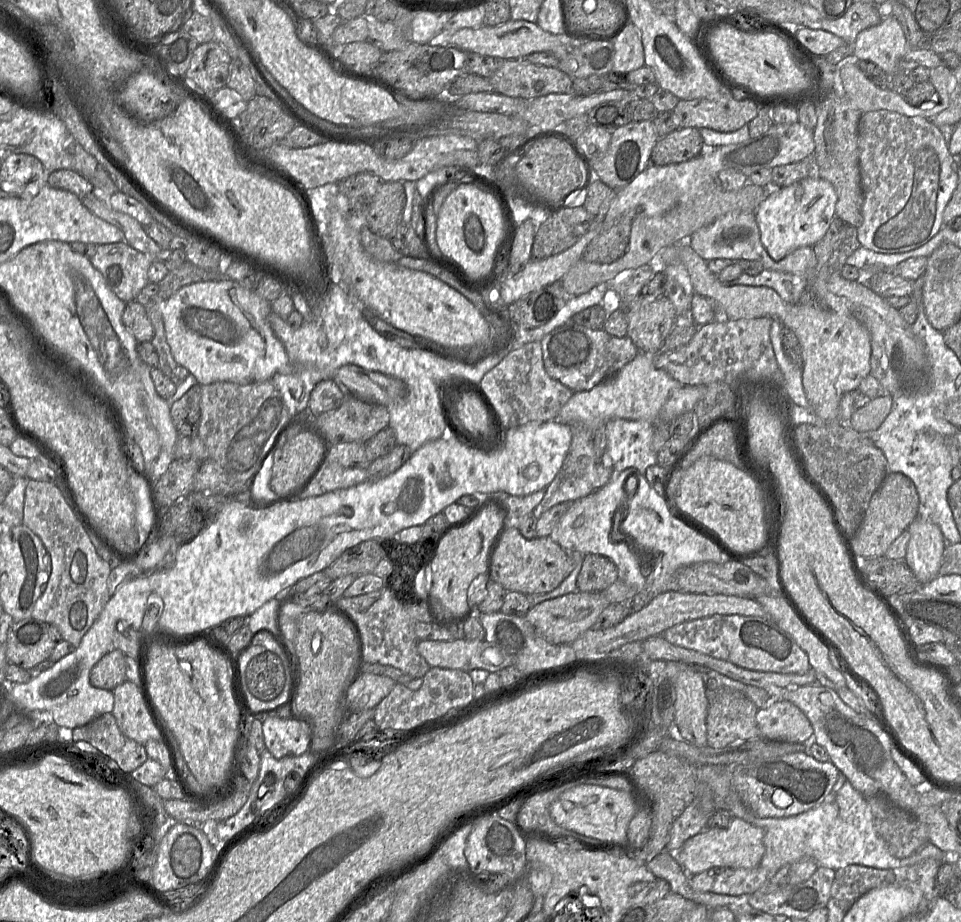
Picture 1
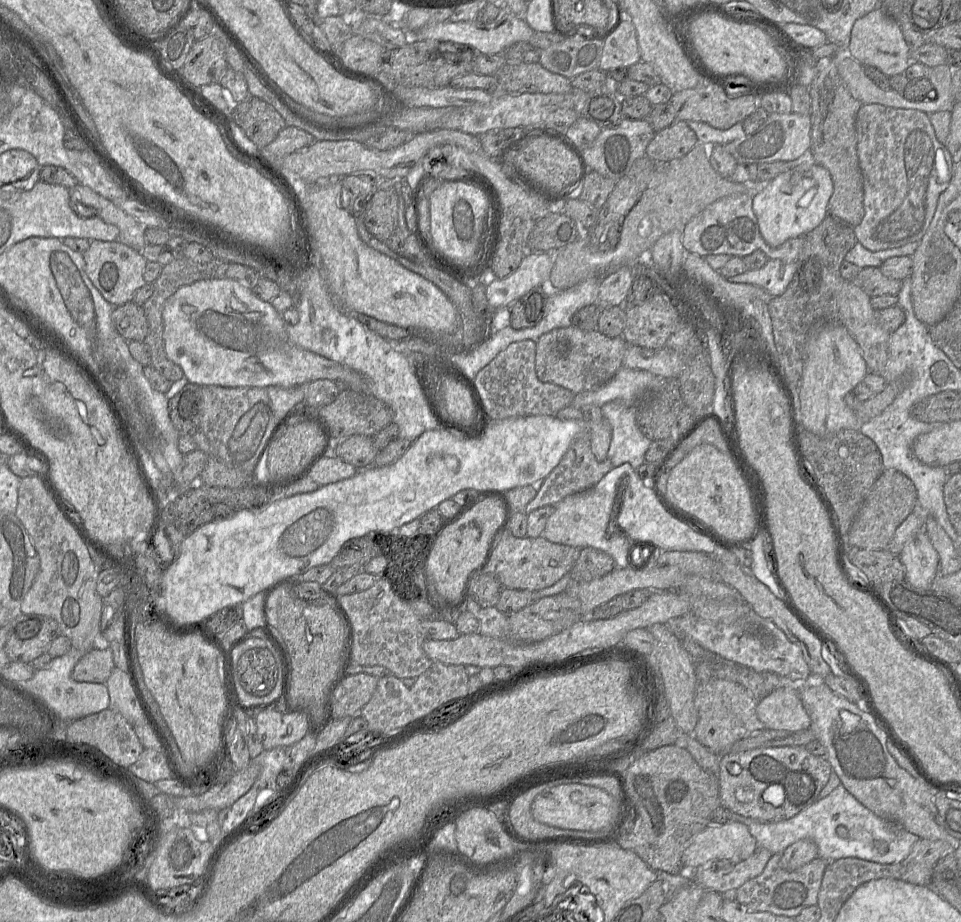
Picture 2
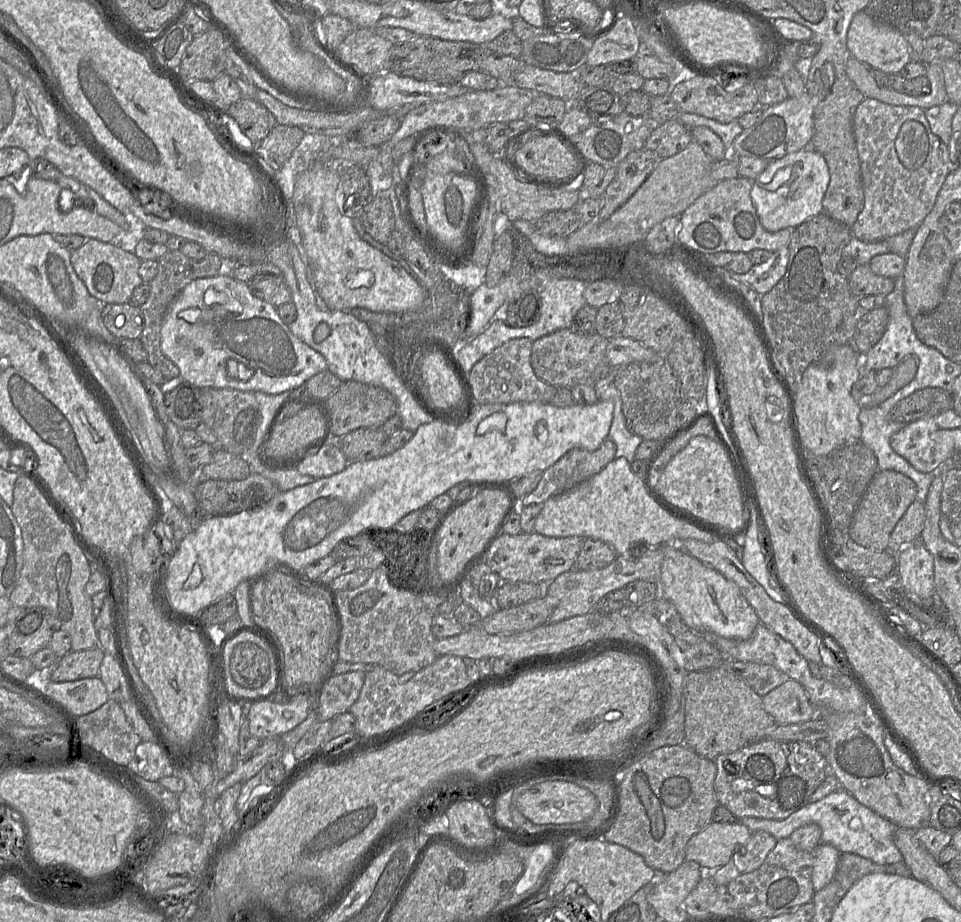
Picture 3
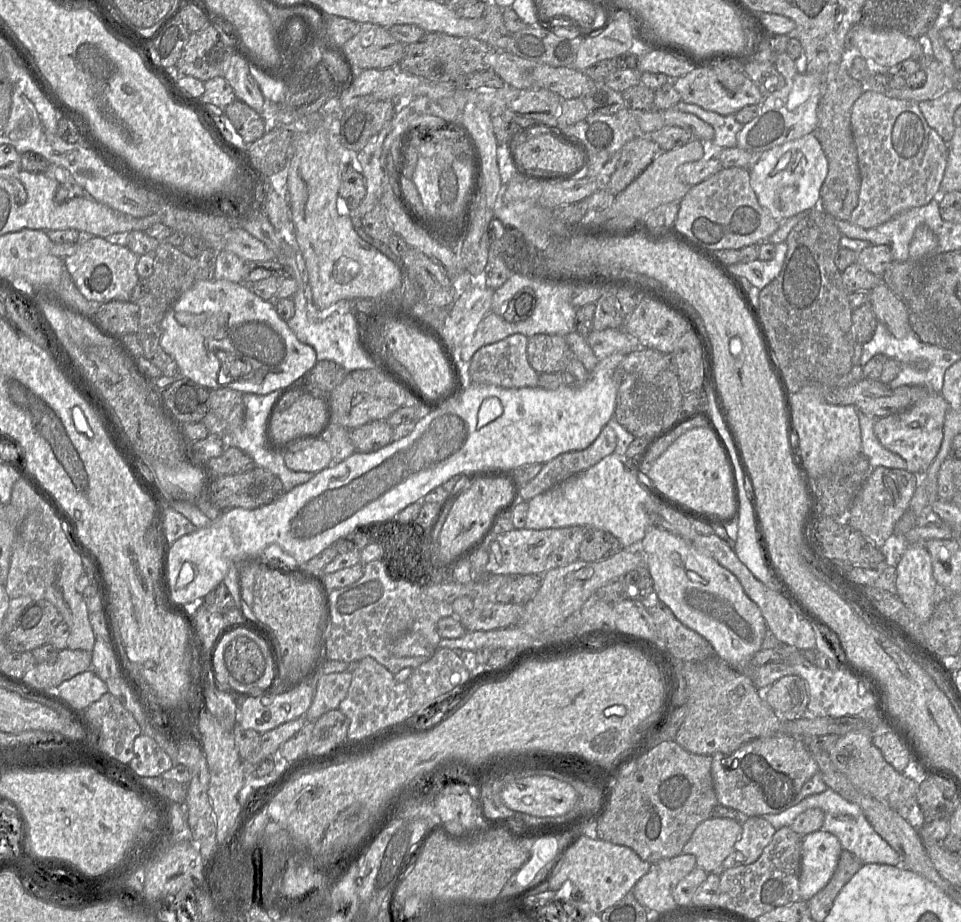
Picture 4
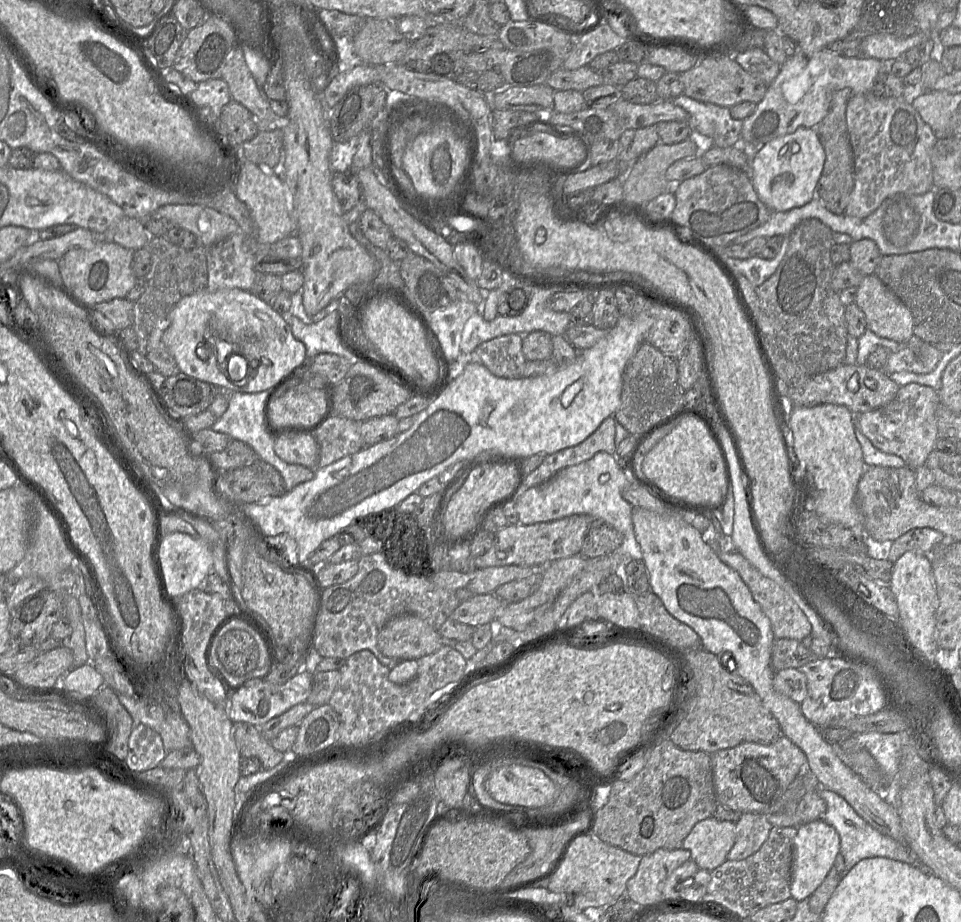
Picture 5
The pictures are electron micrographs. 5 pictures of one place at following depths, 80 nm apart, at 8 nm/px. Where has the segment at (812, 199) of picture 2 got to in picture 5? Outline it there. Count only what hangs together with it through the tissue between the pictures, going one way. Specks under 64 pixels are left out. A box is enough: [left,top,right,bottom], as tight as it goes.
[751,127,825,211]

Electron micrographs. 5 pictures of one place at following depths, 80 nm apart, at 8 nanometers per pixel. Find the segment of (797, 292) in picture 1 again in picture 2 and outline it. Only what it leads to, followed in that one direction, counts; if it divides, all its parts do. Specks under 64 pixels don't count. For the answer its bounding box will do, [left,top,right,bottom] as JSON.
[728,259,796,297]

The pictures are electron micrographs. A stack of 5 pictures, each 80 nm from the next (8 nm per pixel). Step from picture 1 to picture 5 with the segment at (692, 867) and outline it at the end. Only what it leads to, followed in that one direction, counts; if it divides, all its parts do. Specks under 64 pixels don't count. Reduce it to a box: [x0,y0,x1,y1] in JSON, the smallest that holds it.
[682,816,735,871]

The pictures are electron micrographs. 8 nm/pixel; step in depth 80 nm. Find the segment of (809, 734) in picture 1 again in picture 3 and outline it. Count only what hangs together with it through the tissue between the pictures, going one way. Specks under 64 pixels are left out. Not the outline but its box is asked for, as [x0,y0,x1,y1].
[763,679,816,725]

